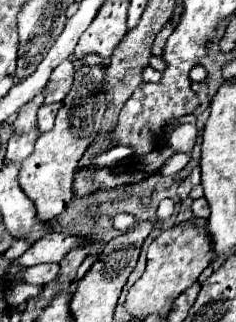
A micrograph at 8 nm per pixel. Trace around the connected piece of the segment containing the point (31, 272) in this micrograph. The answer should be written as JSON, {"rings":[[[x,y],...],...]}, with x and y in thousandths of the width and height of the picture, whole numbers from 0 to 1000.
{"rings":[[[242,817],[140,823],[140,829],[106,835],[106,848],[97,848],[97,873],[106,879],[131,879],[131,885],[191,885],[225,860],[242,860]]]}

